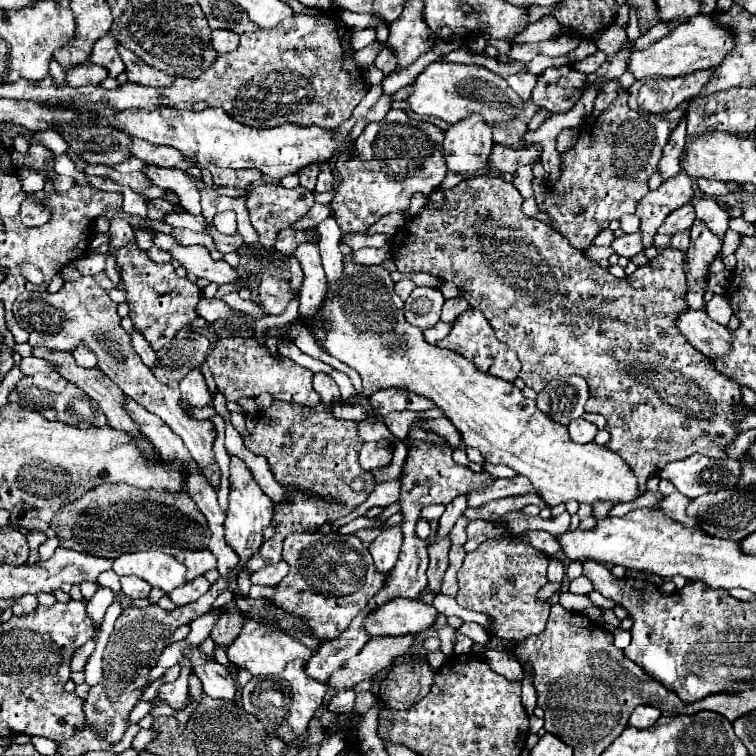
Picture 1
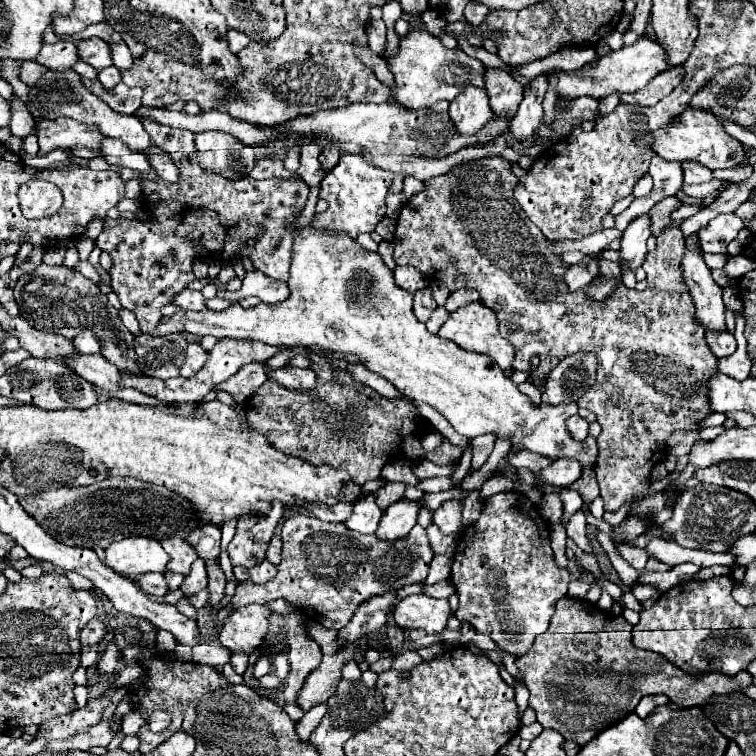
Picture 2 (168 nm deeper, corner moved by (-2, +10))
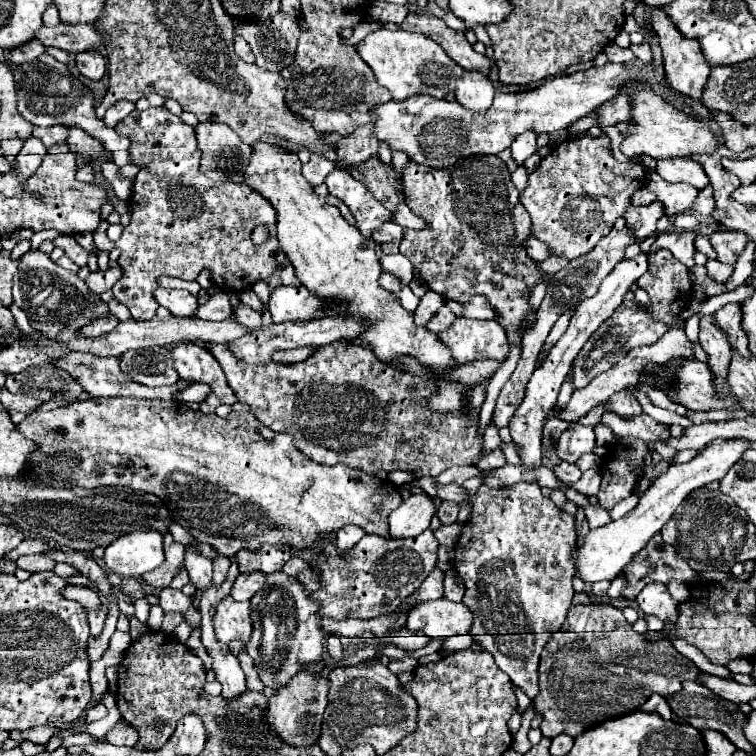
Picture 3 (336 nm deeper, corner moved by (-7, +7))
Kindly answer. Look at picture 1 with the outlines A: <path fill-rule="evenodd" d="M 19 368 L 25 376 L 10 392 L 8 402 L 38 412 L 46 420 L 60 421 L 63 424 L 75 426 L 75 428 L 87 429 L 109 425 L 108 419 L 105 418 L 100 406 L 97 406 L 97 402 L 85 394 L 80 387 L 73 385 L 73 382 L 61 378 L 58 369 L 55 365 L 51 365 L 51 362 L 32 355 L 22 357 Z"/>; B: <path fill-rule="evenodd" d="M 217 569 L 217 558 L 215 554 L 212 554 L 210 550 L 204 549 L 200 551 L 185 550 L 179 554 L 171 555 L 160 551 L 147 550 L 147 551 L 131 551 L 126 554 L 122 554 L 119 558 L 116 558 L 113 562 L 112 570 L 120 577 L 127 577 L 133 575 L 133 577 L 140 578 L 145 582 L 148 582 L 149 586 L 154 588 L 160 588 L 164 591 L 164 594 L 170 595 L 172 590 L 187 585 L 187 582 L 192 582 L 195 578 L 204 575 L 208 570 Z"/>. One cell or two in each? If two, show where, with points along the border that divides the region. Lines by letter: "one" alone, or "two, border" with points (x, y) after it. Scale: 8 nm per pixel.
A: two, border (56, 369), (40, 371), (25, 375)
B: two, border (175, 555), (186, 568), (185, 579), (187, 581)

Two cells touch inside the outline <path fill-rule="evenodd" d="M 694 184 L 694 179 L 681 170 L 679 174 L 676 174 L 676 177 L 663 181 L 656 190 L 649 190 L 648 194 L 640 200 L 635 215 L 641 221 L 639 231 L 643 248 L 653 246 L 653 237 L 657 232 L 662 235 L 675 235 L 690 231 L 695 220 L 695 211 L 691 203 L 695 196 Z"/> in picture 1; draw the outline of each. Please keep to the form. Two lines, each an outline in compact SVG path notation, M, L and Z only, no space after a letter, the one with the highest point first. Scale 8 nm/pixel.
M681 170L676 177L663 181L656 190L649 190L640 200L635 215L641 221L639 231L643 248L653 246L653 237L670 213L684 204L693 202L694 184L694 179Z
M692 203L684 204L676 208L666 217L662 226L657 232L659 234L675 235L689 232L695 220L695 211Z

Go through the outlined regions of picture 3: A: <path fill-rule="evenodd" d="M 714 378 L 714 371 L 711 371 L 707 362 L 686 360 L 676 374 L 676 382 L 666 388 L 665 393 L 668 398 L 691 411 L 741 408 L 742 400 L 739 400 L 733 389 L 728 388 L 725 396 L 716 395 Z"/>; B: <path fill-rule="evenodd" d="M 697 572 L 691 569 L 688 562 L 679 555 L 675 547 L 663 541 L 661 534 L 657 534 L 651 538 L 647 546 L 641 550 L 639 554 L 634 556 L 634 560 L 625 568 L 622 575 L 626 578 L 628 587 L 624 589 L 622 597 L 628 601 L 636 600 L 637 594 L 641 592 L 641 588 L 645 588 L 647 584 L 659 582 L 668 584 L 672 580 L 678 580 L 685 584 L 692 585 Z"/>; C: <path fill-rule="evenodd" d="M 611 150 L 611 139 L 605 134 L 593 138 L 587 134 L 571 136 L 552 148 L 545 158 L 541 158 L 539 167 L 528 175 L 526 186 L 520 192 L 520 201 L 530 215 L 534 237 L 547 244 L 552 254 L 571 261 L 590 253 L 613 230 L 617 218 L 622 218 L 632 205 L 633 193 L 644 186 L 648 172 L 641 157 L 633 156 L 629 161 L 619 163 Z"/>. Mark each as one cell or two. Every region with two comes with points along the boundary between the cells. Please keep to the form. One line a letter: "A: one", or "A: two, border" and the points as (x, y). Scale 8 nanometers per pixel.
A: one
B: one
C: one

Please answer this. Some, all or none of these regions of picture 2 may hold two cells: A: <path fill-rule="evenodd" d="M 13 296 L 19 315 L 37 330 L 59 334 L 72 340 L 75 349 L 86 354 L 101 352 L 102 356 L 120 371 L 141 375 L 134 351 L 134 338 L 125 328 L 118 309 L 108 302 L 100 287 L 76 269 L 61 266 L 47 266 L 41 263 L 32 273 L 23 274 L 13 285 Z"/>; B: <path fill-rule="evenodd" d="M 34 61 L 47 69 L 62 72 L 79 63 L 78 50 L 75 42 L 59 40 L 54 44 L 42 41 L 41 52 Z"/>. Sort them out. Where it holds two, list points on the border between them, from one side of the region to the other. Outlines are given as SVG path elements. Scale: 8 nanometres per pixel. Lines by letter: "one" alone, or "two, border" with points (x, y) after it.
A: two, border (73, 340), (82, 330), (88, 329), (97, 338), (101, 351)
B: one

